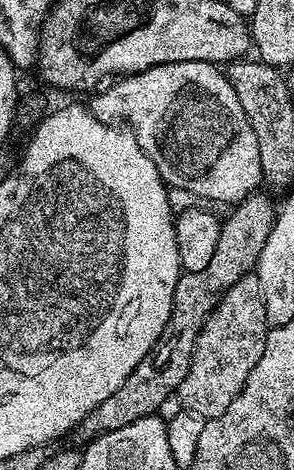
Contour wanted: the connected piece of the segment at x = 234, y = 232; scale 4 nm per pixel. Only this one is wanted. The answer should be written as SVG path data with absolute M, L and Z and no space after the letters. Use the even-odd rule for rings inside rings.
M256 190L250 196L238 201L228 211L232 212L228 214L227 220L225 216L225 221L220 223L217 250L213 250L213 258L209 258L209 266L205 266L205 270L183 272L180 275L177 286L173 290L173 306L169 314L169 322L165 322L163 335L149 350L149 354L145 354L145 358L141 362L137 362L133 374L129 374L129 378L125 378L125 382L121 382L121 386L117 386L117 390L113 390L113 394L109 394L109 398L105 398L105 402L93 406L93 410L89 410L89 414L85 414L85 418L74 428L73 436L83 440L82 442L90 442L96 440L101 434L121 430L121 426L129 426L129 422L137 422L137 418L156 415L160 411L159 407L170 396L172 399L178 393L181 382L185 382L185 374L189 374L189 366L193 362L193 350L197 346L197 338L205 326L207 316L218 306L219 299L241 277L250 276L254 273L255 263L259 260L261 249L265 247L265 241L269 239L269 230L273 230L273 222L277 215L276 201L274 199L271 201L270 198L272 199L266 191Z

